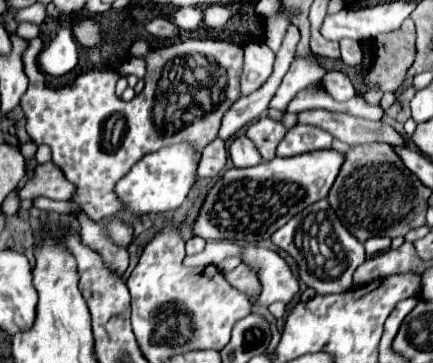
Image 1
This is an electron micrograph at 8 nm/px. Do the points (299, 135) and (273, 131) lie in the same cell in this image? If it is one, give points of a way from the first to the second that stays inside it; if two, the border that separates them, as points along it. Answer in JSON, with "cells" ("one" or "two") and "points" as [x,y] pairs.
{"cells":"two","points":[[275,157],[277,147],[280,145],[280,142],[284,139],[284,136],[287,134],[287,129]]}

